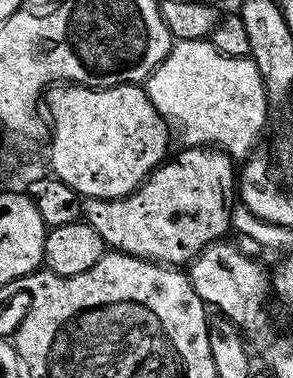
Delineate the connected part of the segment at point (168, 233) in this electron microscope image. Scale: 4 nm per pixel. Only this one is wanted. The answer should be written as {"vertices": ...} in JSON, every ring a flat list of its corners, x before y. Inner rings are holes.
{"vertices":[[219,147,180,150,176,157,174,154,157,166,127,197,84,200,85,220,101,235,104,246,146,261,158,261,160,265,183,267,205,247,232,232,231,214,237,205,236,162]]}

